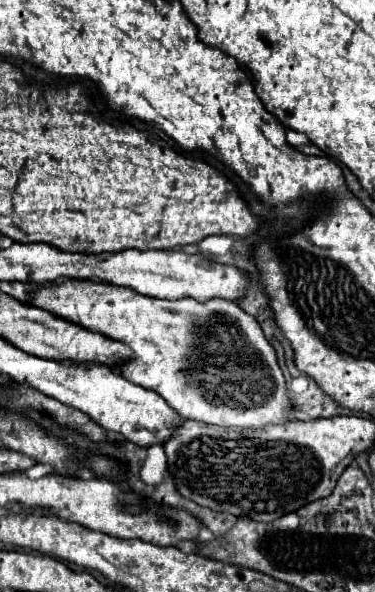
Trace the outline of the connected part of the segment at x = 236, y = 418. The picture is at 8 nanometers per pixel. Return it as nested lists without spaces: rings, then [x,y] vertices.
[[[77,279],[65,281],[55,287],[37,289],[31,295],[35,307],[43,307],[89,331],[129,345],[135,355],[131,361],[119,365],[117,371],[131,383],[159,393],[183,419],[231,429],[257,429],[271,423],[291,421],[293,403],[287,395],[285,377],[277,363],[277,353],[273,345],[265,339],[255,317],[247,315],[237,303],[213,299],[207,301],[207,305],[199,305],[189,297],[177,301],[163,301],[137,295],[135,291],[125,287]]]

